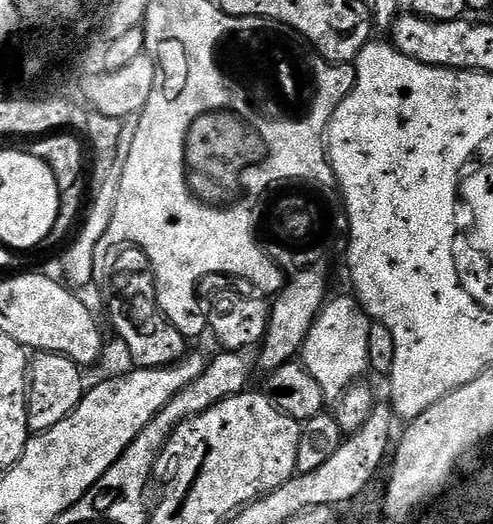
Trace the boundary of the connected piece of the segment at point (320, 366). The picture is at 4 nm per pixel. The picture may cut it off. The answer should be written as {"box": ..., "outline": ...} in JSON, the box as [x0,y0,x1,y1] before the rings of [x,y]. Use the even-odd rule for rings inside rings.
{"box":[298,295,374,402],"outline":[[[333,295],[316,315],[316,321],[310,326],[310,332],[306,334],[298,357],[299,363],[304,365],[310,378],[314,378],[318,386],[322,386],[322,394],[328,402],[339,400],[349,386],[363,381],[364,375],[369,375],[370,326],[374,323],[355,295],[335,296]]]}

